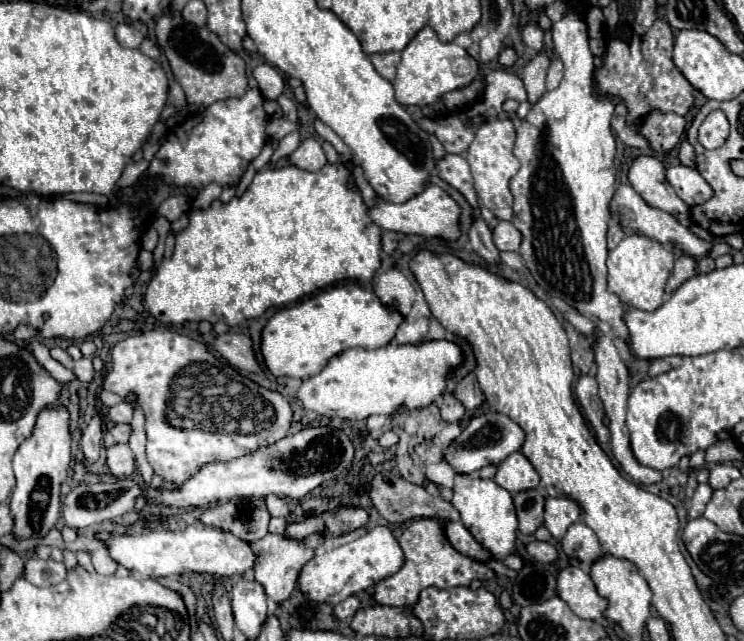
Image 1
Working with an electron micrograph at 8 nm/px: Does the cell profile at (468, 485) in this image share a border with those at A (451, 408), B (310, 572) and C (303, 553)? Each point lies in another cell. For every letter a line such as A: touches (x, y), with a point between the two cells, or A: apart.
A: apart
B: apart
C: apart

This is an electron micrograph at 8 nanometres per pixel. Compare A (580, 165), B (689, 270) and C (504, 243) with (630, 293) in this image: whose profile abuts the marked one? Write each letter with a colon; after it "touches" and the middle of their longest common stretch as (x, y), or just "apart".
A: touches (606, 283)
B: touches (672, 269)
C: apart

